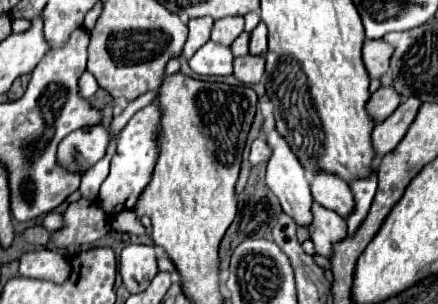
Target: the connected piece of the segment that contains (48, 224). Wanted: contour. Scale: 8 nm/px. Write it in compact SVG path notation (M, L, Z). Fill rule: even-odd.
M56 212L48 213L43 219L42 226L49 232L62 228L63 223L61 214Z

